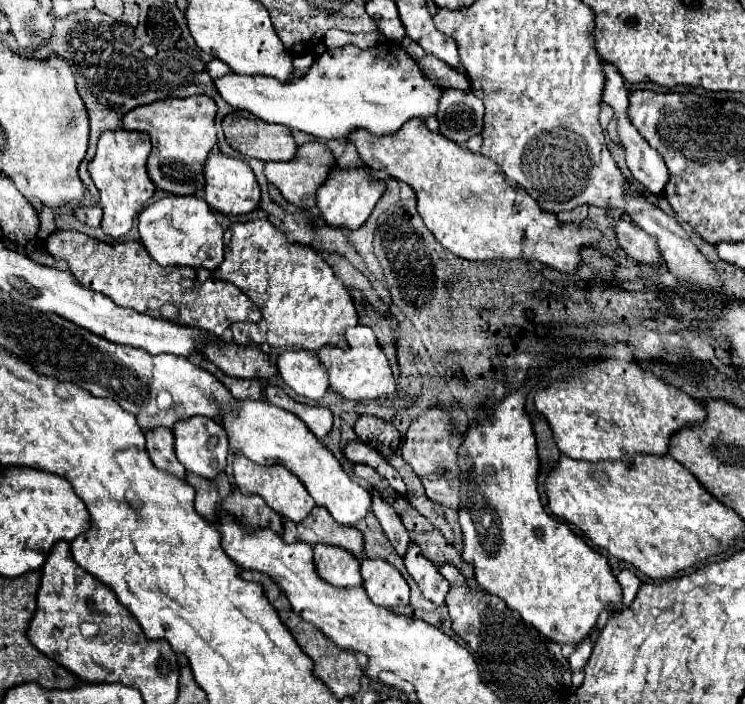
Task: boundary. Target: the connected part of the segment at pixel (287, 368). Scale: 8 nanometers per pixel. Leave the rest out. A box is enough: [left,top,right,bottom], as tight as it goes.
[276,350,328,400]

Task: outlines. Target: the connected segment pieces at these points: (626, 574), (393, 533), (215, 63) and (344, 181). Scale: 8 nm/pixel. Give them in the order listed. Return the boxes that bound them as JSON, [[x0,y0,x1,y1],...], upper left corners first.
[[618,570,640,606],[372,492,410,558],[208,60,232,78],[316,168,386,230]]

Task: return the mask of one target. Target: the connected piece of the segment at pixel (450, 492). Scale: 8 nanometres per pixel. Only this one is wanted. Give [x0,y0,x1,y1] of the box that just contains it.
[402,408,462,510]

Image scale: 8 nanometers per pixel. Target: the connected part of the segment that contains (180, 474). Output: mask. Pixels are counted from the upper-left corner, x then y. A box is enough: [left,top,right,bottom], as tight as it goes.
[146,428,186,480]

